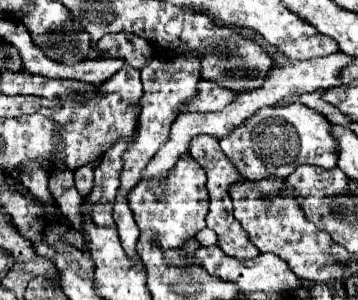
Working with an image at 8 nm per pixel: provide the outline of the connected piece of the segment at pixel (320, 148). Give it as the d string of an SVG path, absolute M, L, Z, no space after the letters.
M301 103L263 107L253 117L253 123L243 123L237 135L225 137L219 145L245 179L263 179L265 175L287 177L303 163L325 169L337 165L337 143L329 135L329 121Z

